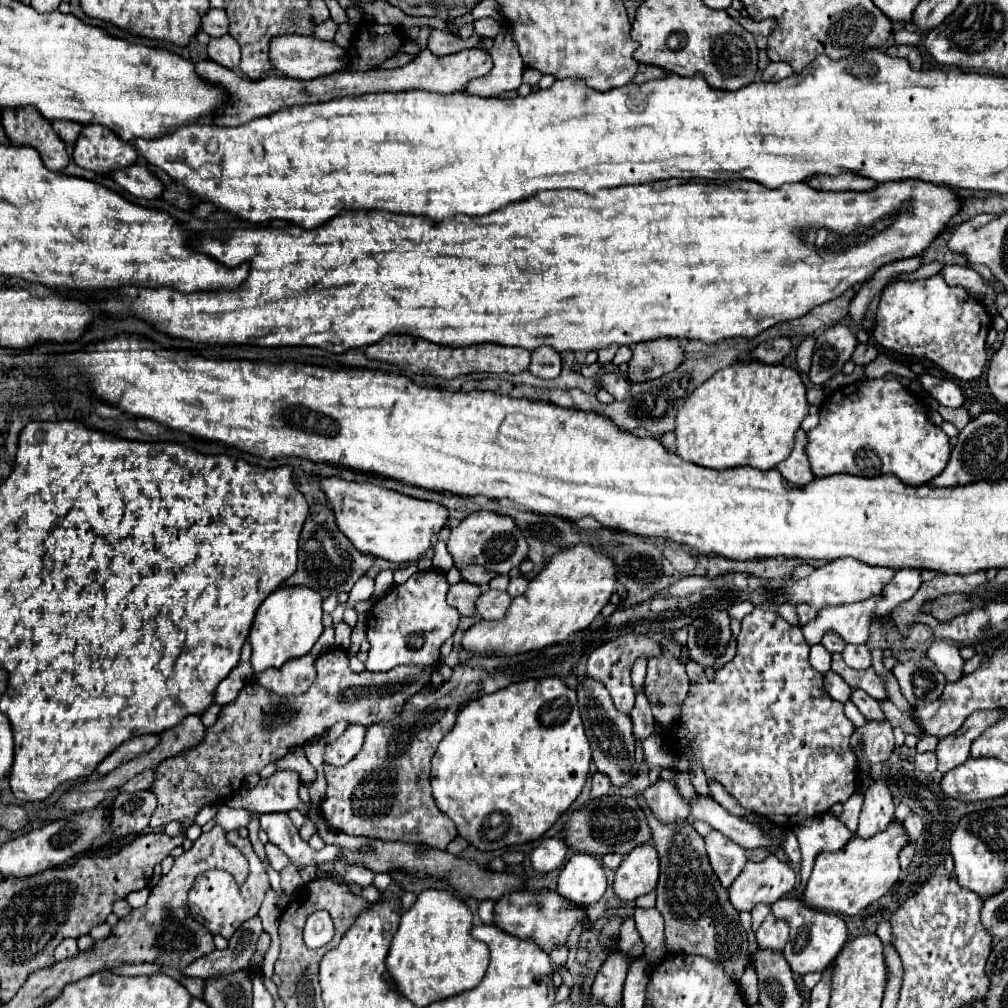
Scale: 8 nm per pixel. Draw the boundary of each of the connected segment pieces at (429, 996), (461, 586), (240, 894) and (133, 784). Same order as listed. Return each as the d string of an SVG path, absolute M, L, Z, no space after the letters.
M426 889L416 903L402 913L400 927L392 939L386 967L400 995L416 1007L476 987L488 969L488 947L470 935L472 913L454 895L442 889Z
M456 583L456 585L450 585L450 591L448 591L448 601L452 607L458 609L460 615L464 617L470 617L470 615L476 615L476 599L480 597L480 587L474 585L474 583Z
M236 831L226 833L226 839L230 845L234 845L248 859L248 865L250 865L248 879L242 885L238 885L234 881L234 877L226 871L220 871L220 869L204 871L202 875L196 877L196 881L188 893L188 907L190 907L190 913L194 915L194 919L202 921L214 935L222 935L228 939L228 937L232 937L234 929L238 929L238 925L242 925L242 921L246 921L258 913L262 899L264 899L266 891L270 889L270 881L268 881L268 875L258 859L258 855L254 853L250 839L238 837Z
M146 769L144 773L138 773L136 777L132 777L126 785L122 785L122 791L128 791L128 793L136 793L140 789L148 789L156 779L156 771L154 769Z

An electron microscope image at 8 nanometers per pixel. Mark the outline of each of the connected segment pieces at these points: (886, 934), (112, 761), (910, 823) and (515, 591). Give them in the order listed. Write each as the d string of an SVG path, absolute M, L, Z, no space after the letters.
M882 921L882 923L878 925L878 931L876 931L876 935L880 937L880 941L882 941L884 945L894 945L892 927L890 927L890 923L888 923L888 921Z
M148 733L148 735L140 735L140 737L132 737L128 741L124 741L118 749L114 749L114 753L110 753L100 765L98 765L98 773L100 775L106 775L110 773L112 769L152 751L154 747L158 747L160 743L160 735L154 735L154 733Z
M910 815L904 819L904 827L906 827L906 833L910 833L910 841L918 841L918 837L924 833L924 823L918 815Z
M516 577L516 579L510 579L510 585L508 585L508 593L512 595L512 597L516 597L516 595L522 595L526 589L528 589L528 585L530 585L530 579L526 579L526 577Z

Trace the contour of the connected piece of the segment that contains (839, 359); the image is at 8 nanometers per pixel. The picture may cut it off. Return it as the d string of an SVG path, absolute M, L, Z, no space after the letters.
M834 325L826 329L818 339L812 355L812 365L808 377L814 385L828 383L838 375L846 361L850 361L856 347L856 337L846 325Z

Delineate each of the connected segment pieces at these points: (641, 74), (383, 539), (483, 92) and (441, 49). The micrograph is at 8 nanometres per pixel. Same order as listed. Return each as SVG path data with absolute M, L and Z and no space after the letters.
M640 65L638 67L638 73L634 75L632 83L644 83L644 81L650 81L650 79L662 79L666 77L668 71L660 69L660 67L652 67L652 65Z
M328 477L322 481L322 489L336 513L338 529L350 537L360 553L386 559L390 563L414 563L434 547L440 531L448 521L448 509L444 505L414 499L398 491L378 487L372 483L354 483L342 477Z
M502 29L494 37L494 47L490 49L490 55L494 59L494 69L480 79L472 79L462 91L464 95L496 97L504 91L516 91L520 87L522 73L524 73L524 61L508 29Z
M434 29L432 35L430 35L430 39L428 39L428 45L426 45L426 47L428 47L434 55L442 57L442 55L458 53L458 51L462 51L462 49L478 47L478 41L480 41L478 35L474 35L472 39L462 39L462 37L458 37L458 35L448 33L448 31Z

